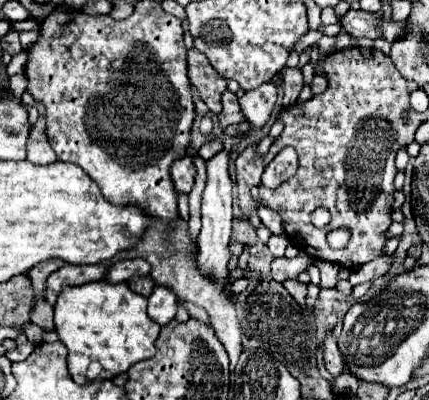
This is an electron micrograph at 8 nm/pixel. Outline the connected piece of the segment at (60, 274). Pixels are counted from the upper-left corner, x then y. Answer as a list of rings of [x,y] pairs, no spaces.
[[[65,263],[61,269],[51,273],[47,279],[47,289],[61,293],[65,285],[83,285],[91,281],[101,281],[105,277],[107,265],[69,265]]]

